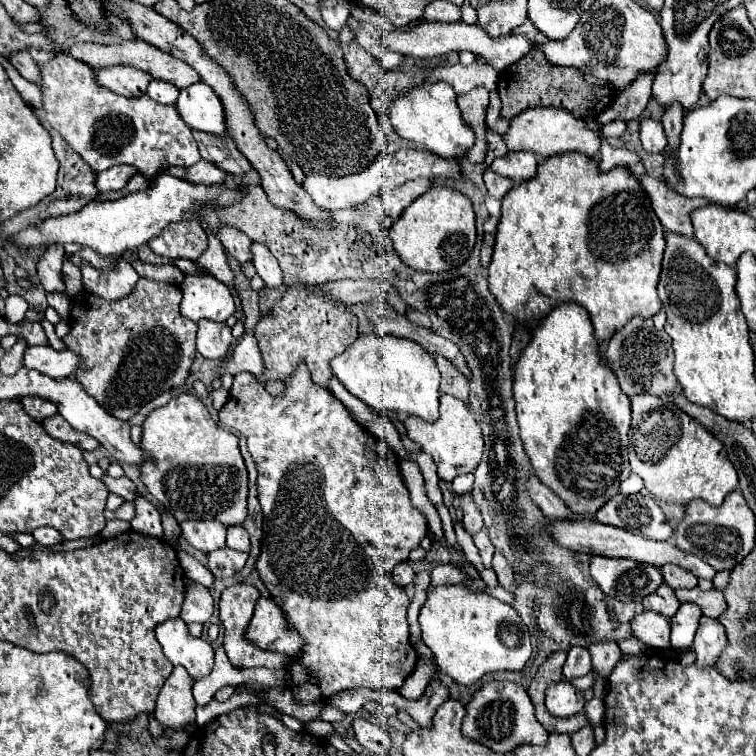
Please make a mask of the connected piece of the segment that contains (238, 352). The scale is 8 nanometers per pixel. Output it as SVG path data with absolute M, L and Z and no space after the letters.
M245 332L243 338L239 340L239 344L233 348L231 358L225 360L219 368L217 368L219 376L223 374L239 374L239 372L249 372L253 376L263 372L263 360L259 354L259 346L257 340L253 336L253 332Z

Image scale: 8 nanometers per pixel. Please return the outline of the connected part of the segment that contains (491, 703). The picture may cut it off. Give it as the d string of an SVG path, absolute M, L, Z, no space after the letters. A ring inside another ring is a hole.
M489 680L471 696L465 710L467 714L461 726L463 736L489 746L495 752L507 754L521 744L545 744L549 738L549 732L535 718L535 708L521 684L507 680Z

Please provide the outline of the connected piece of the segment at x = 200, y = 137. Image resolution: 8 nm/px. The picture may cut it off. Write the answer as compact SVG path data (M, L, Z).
M193 130L193 136L197 140L199 154L203 156L203 160L219 166L227 174L247 174L253 168L229 136L215 136L199 130Z

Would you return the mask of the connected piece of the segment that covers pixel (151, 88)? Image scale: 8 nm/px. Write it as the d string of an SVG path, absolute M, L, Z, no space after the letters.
M151 80L149 86L147 86L147 96L153 98L155 102L161 102L161 104L175 104L179 90L173 88L173 84Z

